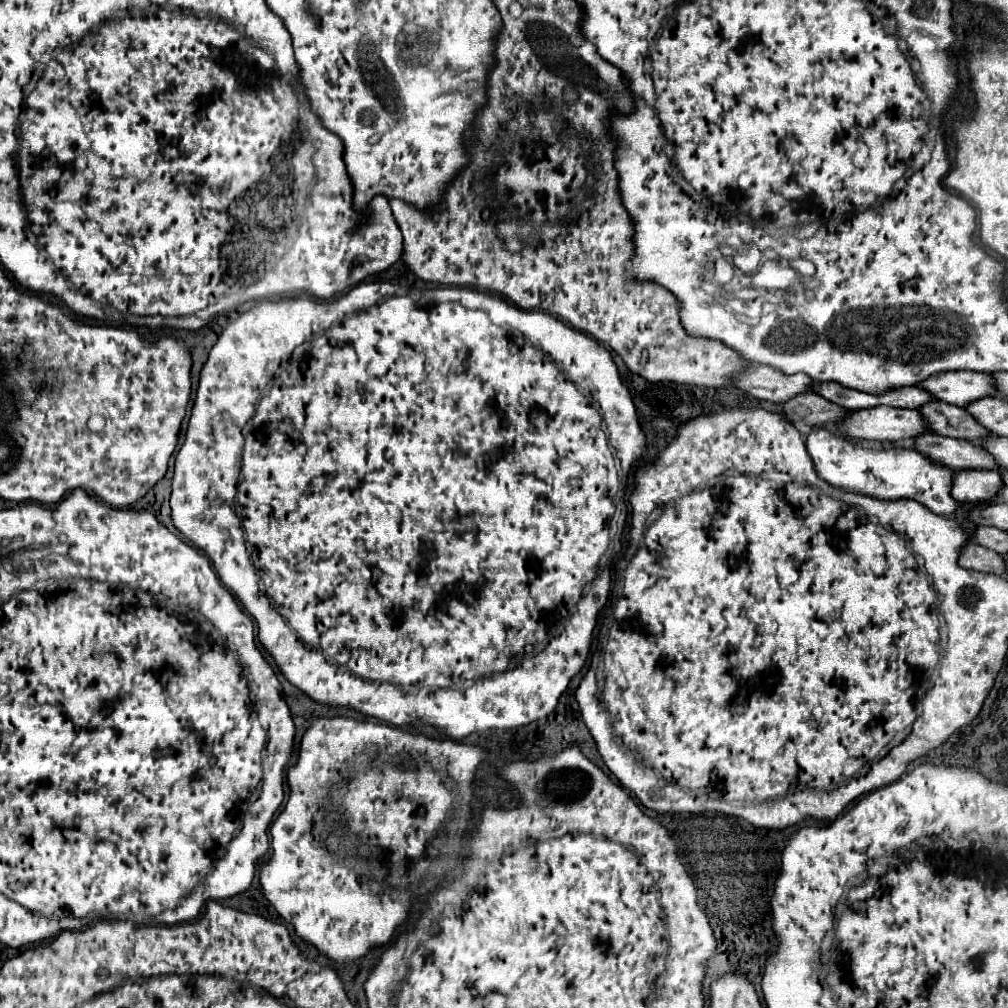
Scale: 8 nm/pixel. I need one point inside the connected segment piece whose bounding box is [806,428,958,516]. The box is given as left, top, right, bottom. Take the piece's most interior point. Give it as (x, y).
(899, 473)

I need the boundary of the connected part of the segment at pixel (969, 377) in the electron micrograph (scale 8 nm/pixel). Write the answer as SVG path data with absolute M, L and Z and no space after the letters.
M940 372L922 380L916 386L932 394L936 400L954 406L966 406L978 398L996 396L992 376L982 372Z

